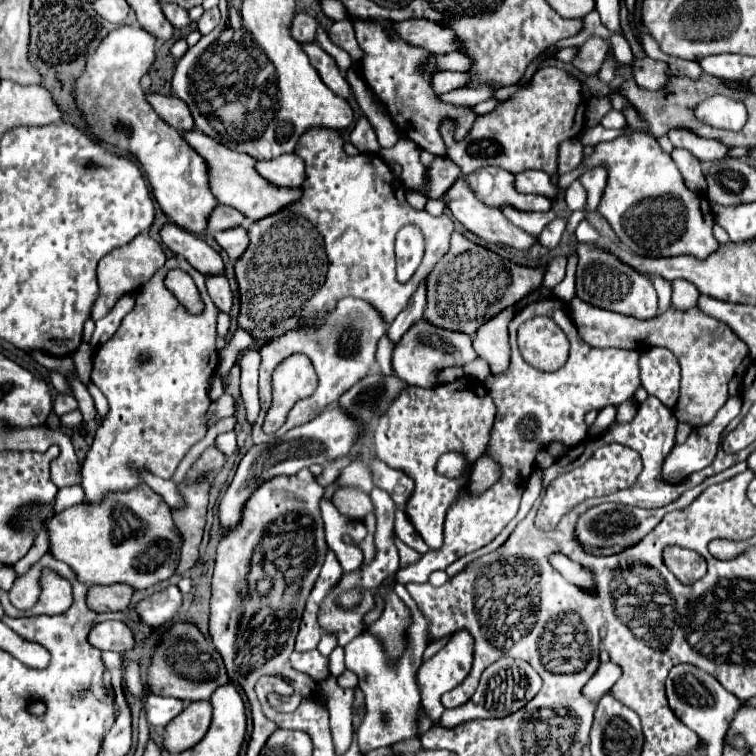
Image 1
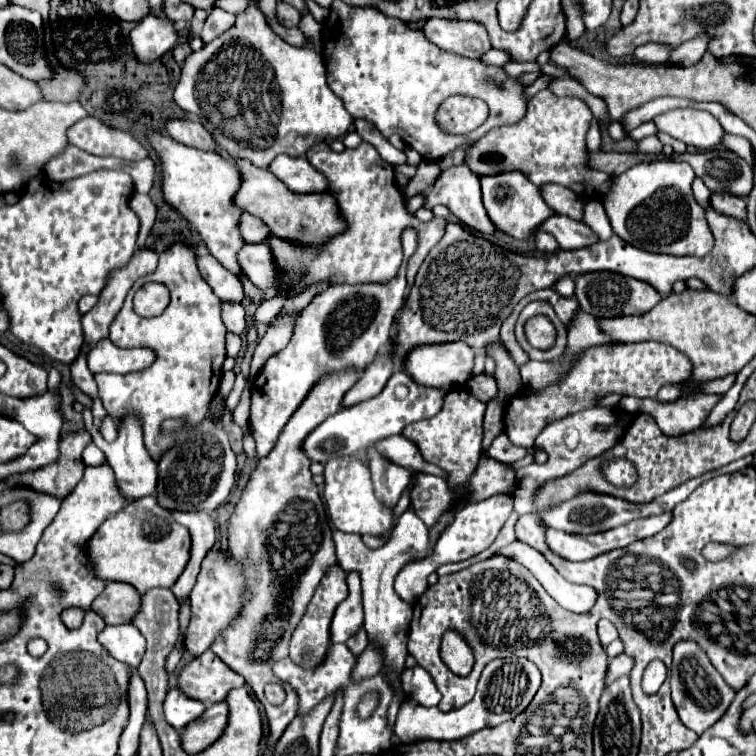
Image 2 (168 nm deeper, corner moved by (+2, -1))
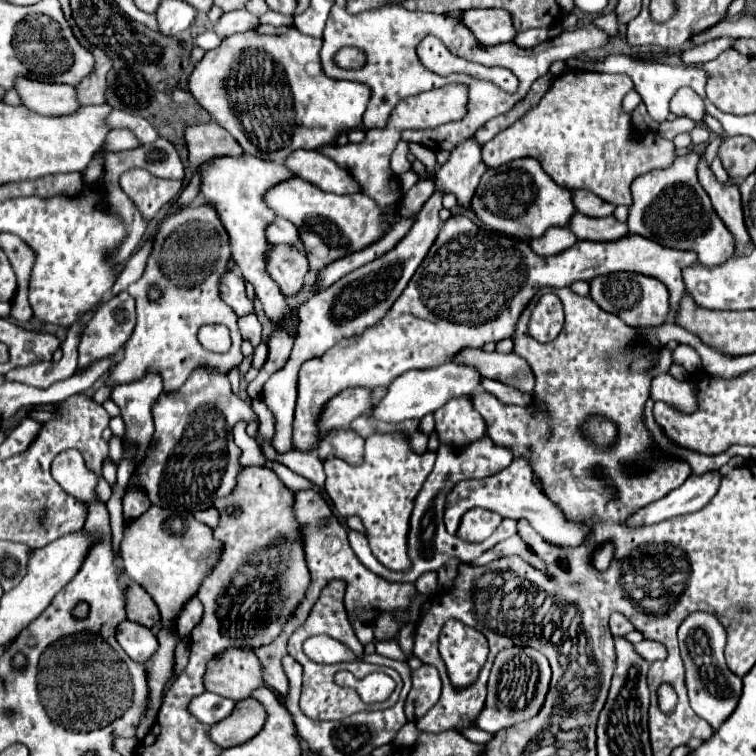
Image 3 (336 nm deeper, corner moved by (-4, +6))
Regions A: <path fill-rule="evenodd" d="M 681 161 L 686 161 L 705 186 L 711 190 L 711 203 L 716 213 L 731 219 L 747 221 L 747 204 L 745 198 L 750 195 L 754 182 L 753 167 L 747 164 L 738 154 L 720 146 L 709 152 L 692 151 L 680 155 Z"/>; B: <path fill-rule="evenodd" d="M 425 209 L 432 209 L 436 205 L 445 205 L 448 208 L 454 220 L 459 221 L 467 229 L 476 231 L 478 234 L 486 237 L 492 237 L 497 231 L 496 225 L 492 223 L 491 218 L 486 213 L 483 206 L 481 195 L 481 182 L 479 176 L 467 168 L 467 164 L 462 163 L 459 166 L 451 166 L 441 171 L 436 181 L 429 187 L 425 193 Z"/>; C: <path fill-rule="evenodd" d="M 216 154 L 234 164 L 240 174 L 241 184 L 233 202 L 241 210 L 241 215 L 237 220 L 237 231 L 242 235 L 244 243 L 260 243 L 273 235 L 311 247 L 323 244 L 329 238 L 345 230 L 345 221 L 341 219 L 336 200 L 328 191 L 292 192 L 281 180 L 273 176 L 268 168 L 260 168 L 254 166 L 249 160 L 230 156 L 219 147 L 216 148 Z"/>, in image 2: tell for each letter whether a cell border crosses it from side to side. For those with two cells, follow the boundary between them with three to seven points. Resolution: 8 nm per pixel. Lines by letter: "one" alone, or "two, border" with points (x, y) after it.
A: two, border (711, 193), (726, 192), (738, 195), (744, 199)
B: one
C: two, border (241, 211), (245, 210), (255, 215), (269, 229), (271, 234)

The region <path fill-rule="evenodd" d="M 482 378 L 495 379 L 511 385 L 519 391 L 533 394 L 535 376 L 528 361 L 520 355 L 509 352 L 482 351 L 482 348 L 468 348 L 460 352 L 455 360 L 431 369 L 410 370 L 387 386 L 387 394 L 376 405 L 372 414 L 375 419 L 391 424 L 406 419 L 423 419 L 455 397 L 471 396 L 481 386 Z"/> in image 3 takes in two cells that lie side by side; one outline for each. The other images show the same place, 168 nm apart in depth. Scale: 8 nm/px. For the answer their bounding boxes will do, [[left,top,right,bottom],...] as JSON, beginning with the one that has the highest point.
[[455,348,535,394],[372,360,482,424]]

